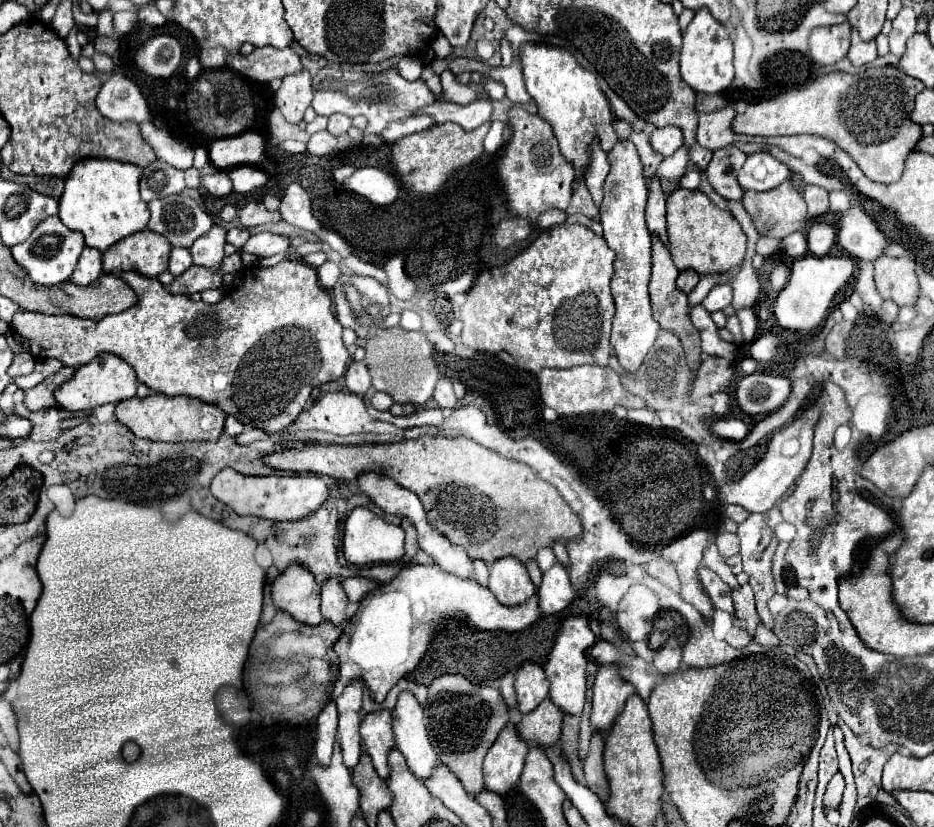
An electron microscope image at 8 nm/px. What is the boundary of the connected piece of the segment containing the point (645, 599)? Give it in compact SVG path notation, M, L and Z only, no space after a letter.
M633 587L621 599L615 619L631 641L643 641L653 629L653 619L661 611L655 591Z

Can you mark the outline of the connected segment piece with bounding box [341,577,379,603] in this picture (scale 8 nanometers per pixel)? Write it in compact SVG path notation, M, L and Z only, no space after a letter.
M347 577L347 579L343 579L341 585L343 585L349 601L357 603L365 593L369 593L371 589L375 589L379 583L371 581L371 579L365 579L365 577Z

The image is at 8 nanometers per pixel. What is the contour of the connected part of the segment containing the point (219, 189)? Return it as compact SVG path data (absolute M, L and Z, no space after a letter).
M217 171L217 173L211 173L211 175L203 175L201 183L215 197L225 197L233 191L233 183L231 183L227 171Z

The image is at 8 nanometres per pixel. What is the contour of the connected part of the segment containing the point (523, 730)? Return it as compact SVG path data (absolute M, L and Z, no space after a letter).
M543 699L537 709L523 715L517 729L525 741L535 741L541 747L555 745L561 737L563 711L551 703L551 699Z

